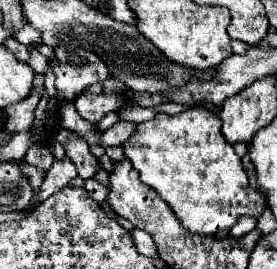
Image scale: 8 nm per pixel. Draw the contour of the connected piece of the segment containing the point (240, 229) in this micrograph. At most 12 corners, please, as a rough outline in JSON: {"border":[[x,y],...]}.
{"border":[[241,217],[227,237],[235,239],[239,235],[253,231],[257,219]]}

